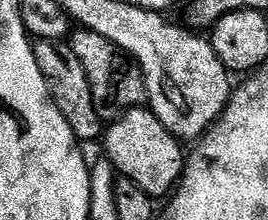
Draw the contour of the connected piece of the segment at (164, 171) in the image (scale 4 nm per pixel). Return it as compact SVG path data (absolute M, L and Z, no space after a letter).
M145 106L127 108L116 117L113 125L106 127L103 132L105 152L110 164L120 175L131 178L144 190L148 196L168 197L176 189L181 173L185 171L186 153L181 152L182 141L173 136L159 122L159 118Z

